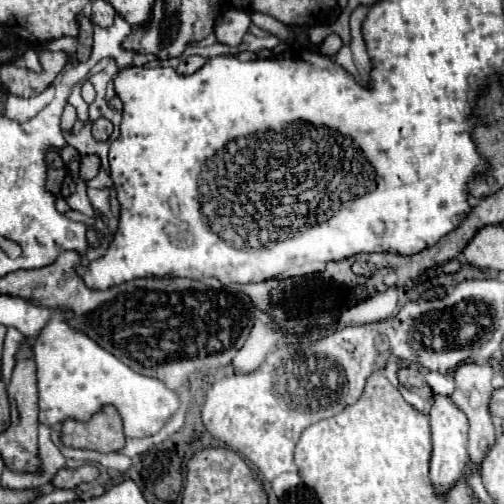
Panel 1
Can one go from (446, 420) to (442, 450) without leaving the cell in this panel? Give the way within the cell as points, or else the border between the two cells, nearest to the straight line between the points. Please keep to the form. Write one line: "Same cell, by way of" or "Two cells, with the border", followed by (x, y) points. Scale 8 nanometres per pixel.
Same cell, by way of (440, 432)

